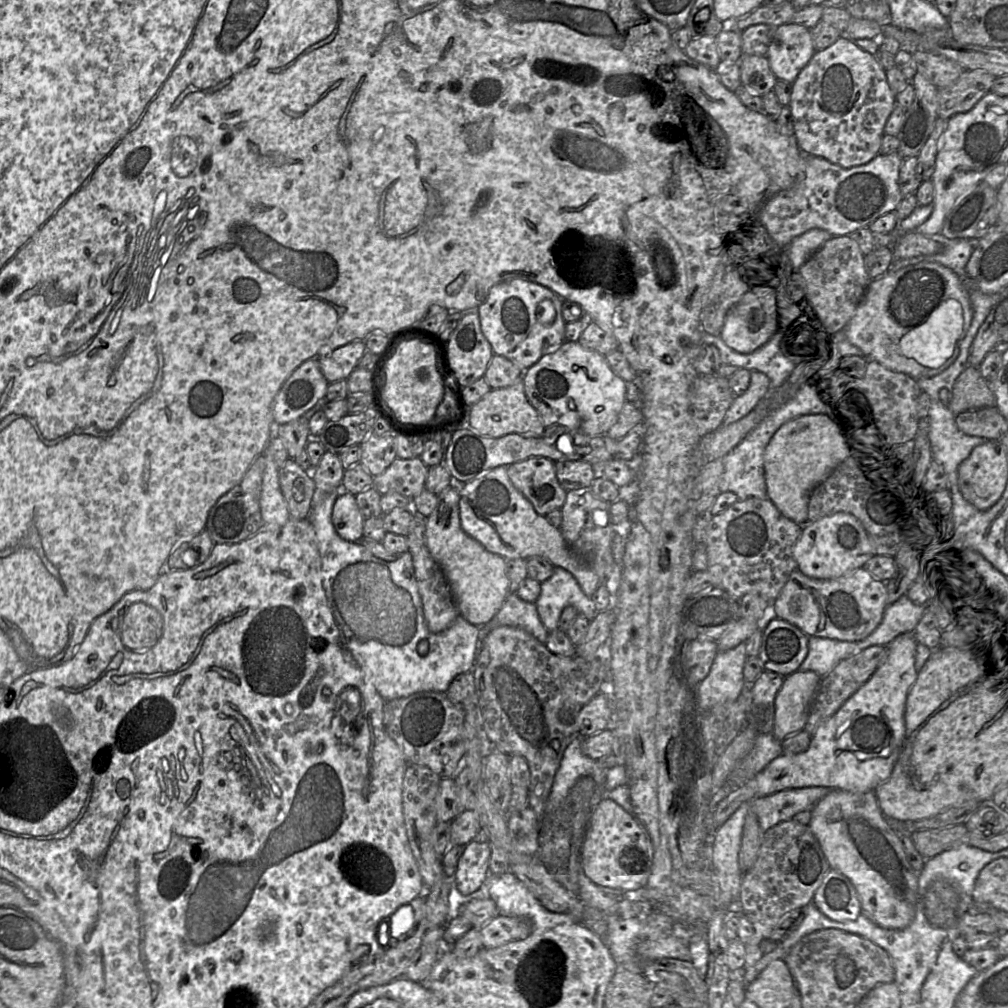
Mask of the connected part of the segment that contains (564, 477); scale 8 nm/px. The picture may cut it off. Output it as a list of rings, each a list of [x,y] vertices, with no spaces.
[[[561,460],[555,462],[556,476],[561,487],[571,490],[590,489],[598,470],[583,461]]]

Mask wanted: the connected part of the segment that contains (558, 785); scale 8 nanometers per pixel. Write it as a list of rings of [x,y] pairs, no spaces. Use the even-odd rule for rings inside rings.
[[[575,738],[565,749],[546,802],[547,814],[556,812],[580,778],[591,776],[598,786],[605,784],[608,768],[602,767],[597,759],[592,759],[582,752],[581,743],[584,738]]]

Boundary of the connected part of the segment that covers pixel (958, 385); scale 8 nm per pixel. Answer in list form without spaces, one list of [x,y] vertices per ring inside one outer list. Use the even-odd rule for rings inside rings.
[[[968,365],[954,384],[949,409],[956,416],[964,411],[991,406],[995,406],[991,384],[983,378],[979,367]]]

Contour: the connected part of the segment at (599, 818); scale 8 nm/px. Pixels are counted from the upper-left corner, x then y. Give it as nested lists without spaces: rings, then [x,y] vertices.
[[[603,798],[594,806],[580,850],[582,872],[594,884],[615,891],[644,887],[651,873],[653,845],[649,834],[634,816],[615,801]]]

